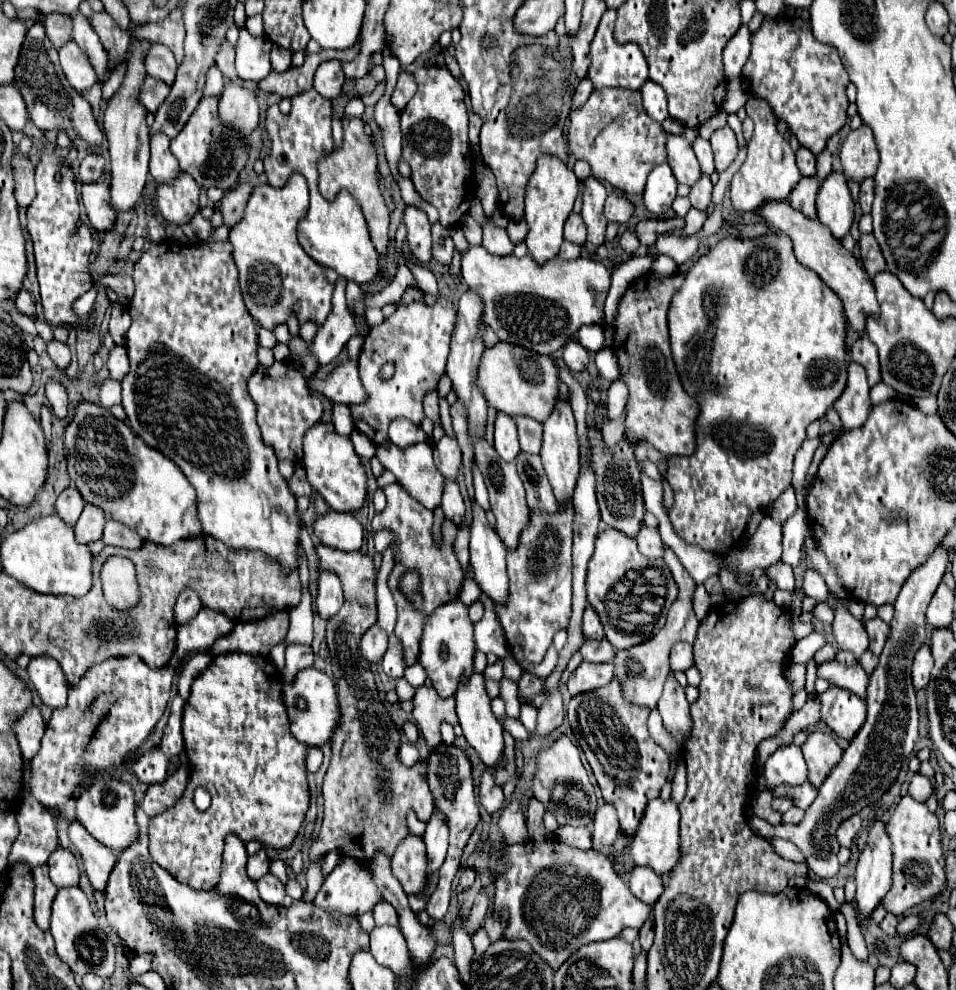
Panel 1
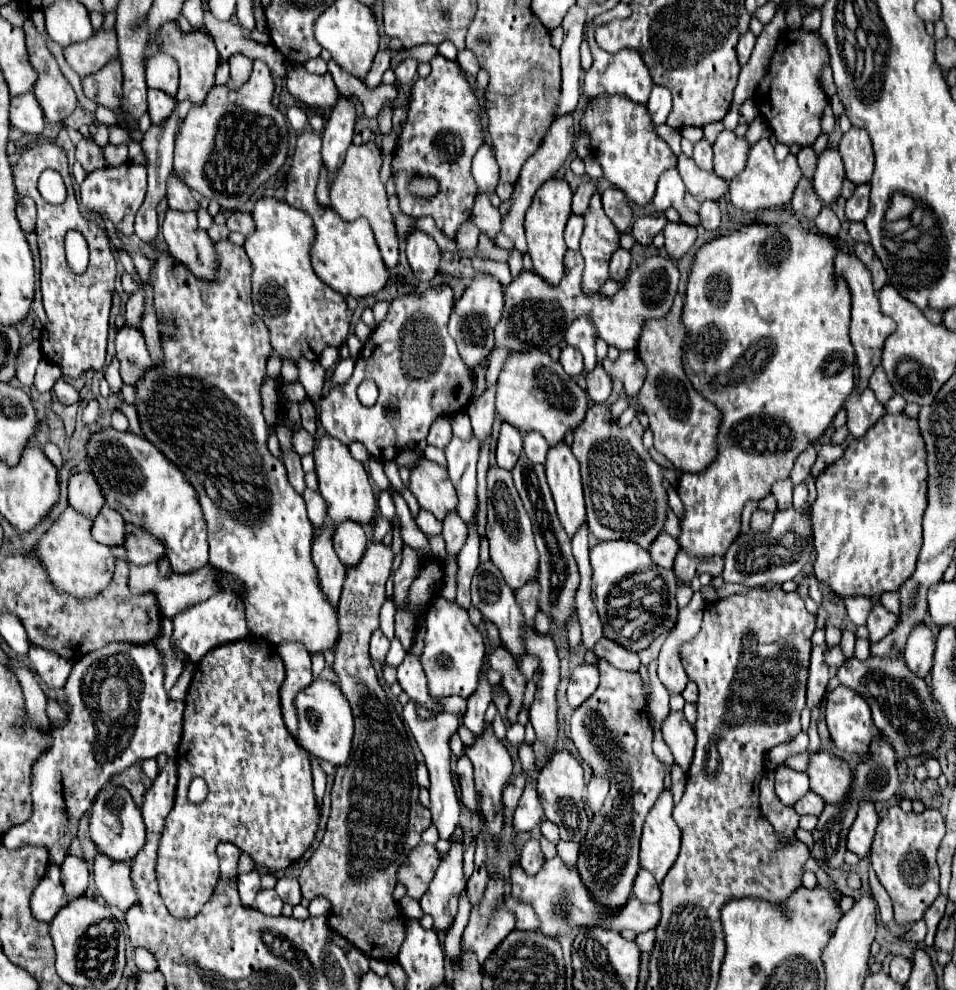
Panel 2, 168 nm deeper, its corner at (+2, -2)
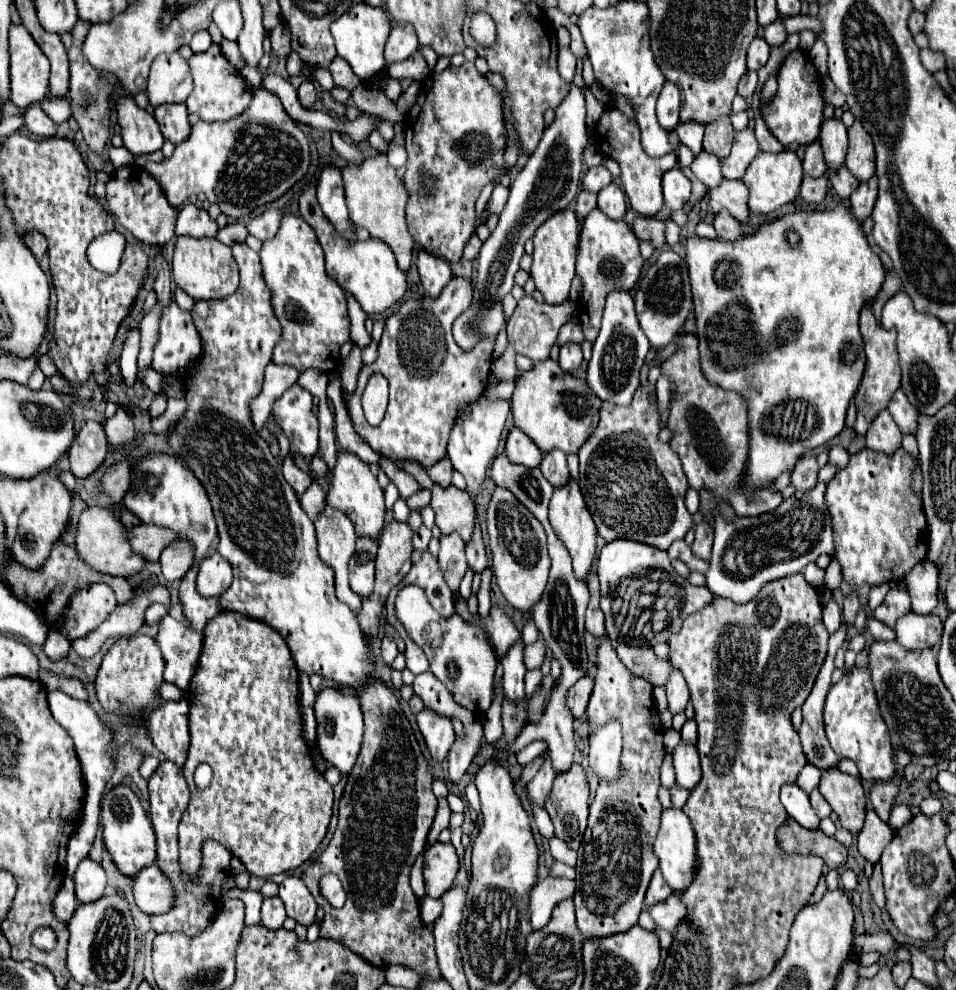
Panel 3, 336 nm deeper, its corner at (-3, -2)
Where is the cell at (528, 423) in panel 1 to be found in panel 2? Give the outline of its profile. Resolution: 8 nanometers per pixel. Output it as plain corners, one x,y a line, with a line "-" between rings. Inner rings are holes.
530,432
524,436
524,454
534,462
534,464
544,464
546,462
546,454
548,454
548,444
546,440
536,434
536,432

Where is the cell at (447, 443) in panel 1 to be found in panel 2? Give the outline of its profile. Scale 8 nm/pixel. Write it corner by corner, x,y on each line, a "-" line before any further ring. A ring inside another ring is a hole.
452,436
444,452
448,460
448,474
460,500
458,516
464,520
466,526
470,526
476,516
476,462
480,442
476,436
472,436
470,440

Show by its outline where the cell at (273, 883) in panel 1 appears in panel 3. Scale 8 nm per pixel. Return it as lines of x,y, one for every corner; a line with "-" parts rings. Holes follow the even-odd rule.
277,896
263,898
263,908
261,908
261,924
267,926
269,930
277,930
283,926
287,914
283,912
283,902

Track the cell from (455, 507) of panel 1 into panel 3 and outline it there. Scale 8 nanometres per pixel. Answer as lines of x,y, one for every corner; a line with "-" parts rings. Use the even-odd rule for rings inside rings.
447,534
439,538
441,550
439,550
439,568
443,572
443,578
447,580
447,586
457,594
461,578
467,570
467,558
465,558
465,542
459,534

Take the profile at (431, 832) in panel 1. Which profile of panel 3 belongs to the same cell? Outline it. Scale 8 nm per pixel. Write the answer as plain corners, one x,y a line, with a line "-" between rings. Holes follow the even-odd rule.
423,710
417,714
417,724
419,724
419,730
421,730
425,742
427,742
427,748
431,750
433,760
443,762
453,746
453,740
455,740
451,720

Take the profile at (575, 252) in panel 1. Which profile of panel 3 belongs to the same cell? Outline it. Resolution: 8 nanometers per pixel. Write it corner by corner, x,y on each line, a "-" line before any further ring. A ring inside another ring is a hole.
581,190
581,192
577,194
577,202
575,202
577,222
579,222
579,224
583,224
583,216
587,216
587,212
595,210
595,206
597,206
597,194

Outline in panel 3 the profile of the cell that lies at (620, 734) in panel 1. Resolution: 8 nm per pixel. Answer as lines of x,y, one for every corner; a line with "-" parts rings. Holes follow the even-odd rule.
601,642
597,662
599,672
587,706
589,736
595,728
607,724
607,720
619,720
623,728
623,778
615,784
599,784
589,808
589,826
579,848
579,860
575,866
575,882
579,884
575,890
575,912
577,926
587,938
627,932
637,924
643,910
645,890
657,870
657,858
651,846
663,810
657,792
661,788
659,768
665,756
659,714
651,708
655,706
653,684
633,676
617,658
611,642

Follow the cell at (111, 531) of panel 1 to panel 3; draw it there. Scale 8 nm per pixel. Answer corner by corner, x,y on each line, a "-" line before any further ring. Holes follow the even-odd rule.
177,538
167,548
163,548
159,562
161,562
163,576
169,582
181,580
193,564
193,548
185,540

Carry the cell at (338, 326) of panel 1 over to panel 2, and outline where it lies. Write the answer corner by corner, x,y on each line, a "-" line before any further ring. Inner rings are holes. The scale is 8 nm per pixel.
326,348
326,352
322,352
322,356
320,356
320,364
328,372
332,372
334,366
336,366
336,362
338,362
338,350
336,348

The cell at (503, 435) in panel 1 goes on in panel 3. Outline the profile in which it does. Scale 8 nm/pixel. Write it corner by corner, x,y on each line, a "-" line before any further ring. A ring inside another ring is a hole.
511,428
507,436
507,444
505,444
505,454
511,462
523,464
527,468
539,466
541,456
543,456
541,450
519,428

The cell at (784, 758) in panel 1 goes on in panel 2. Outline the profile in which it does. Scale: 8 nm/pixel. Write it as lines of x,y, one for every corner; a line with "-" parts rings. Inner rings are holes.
780,766
776,770
776,796
782,804
794,806
808,790
810,786
806,772
796,772
786,766

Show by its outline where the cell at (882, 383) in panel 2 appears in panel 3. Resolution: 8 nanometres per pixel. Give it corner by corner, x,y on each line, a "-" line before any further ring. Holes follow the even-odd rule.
897,390
893,394
887,410
891,412
891,416
897,422
897,426
901,428
901,432
915,432
919,412
917,412
915,406
911,406
911,402
907,400
907,396
905,396
903,390

